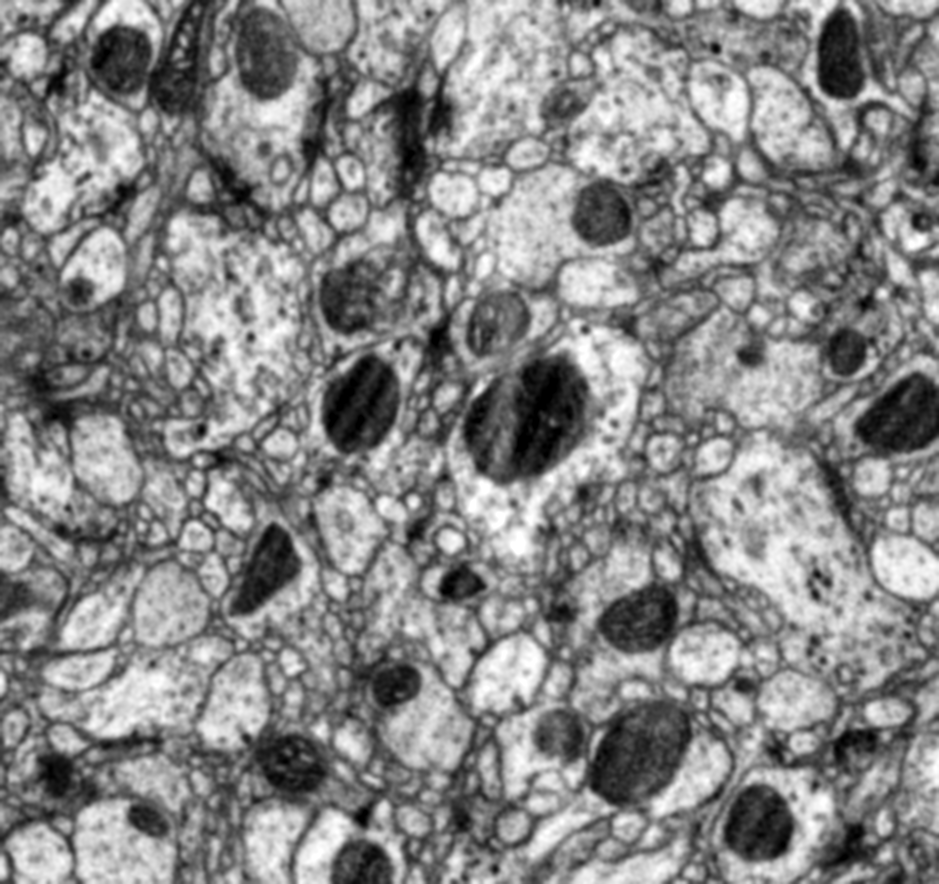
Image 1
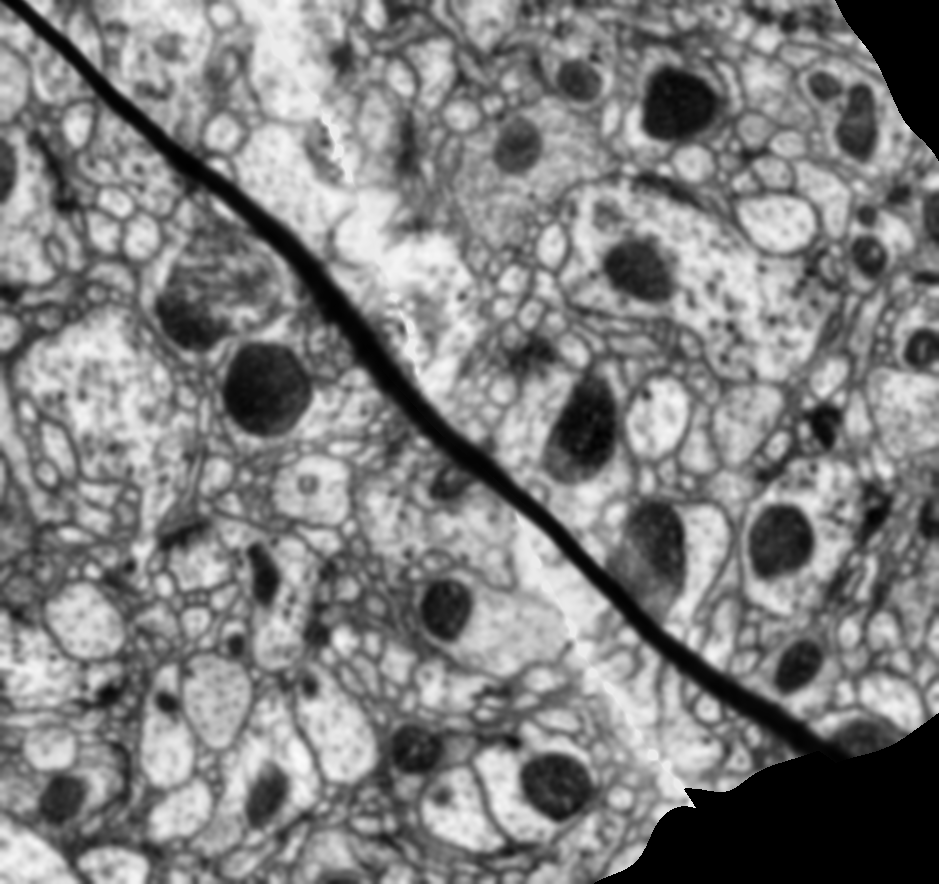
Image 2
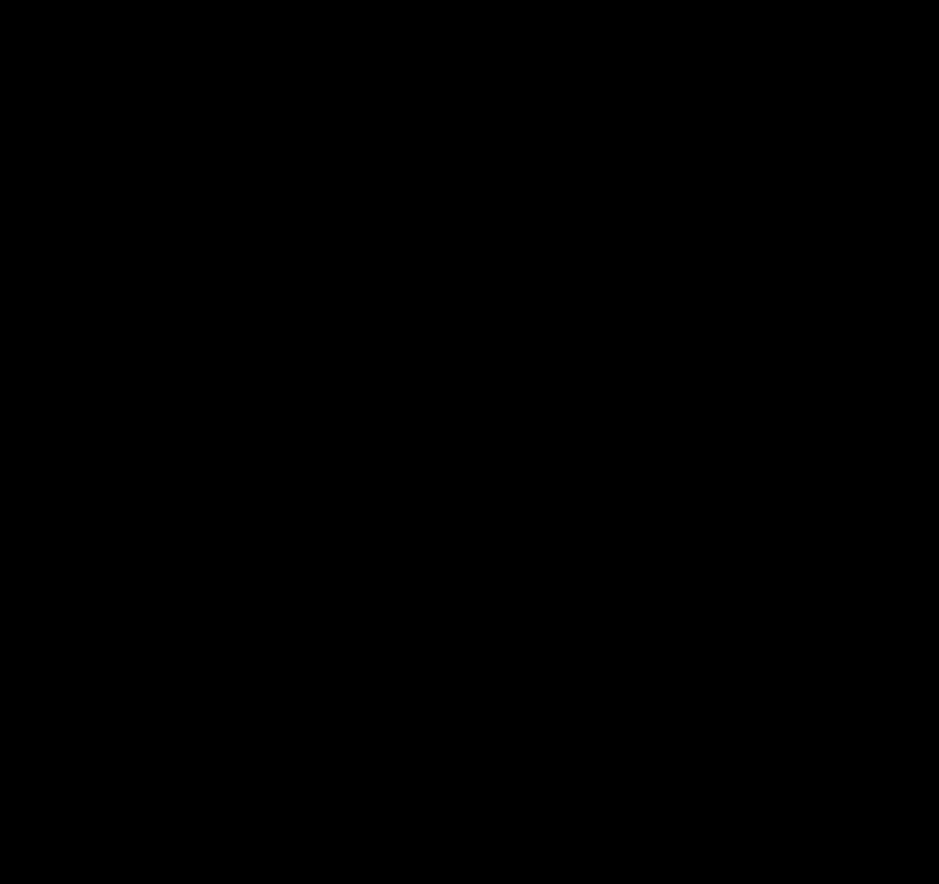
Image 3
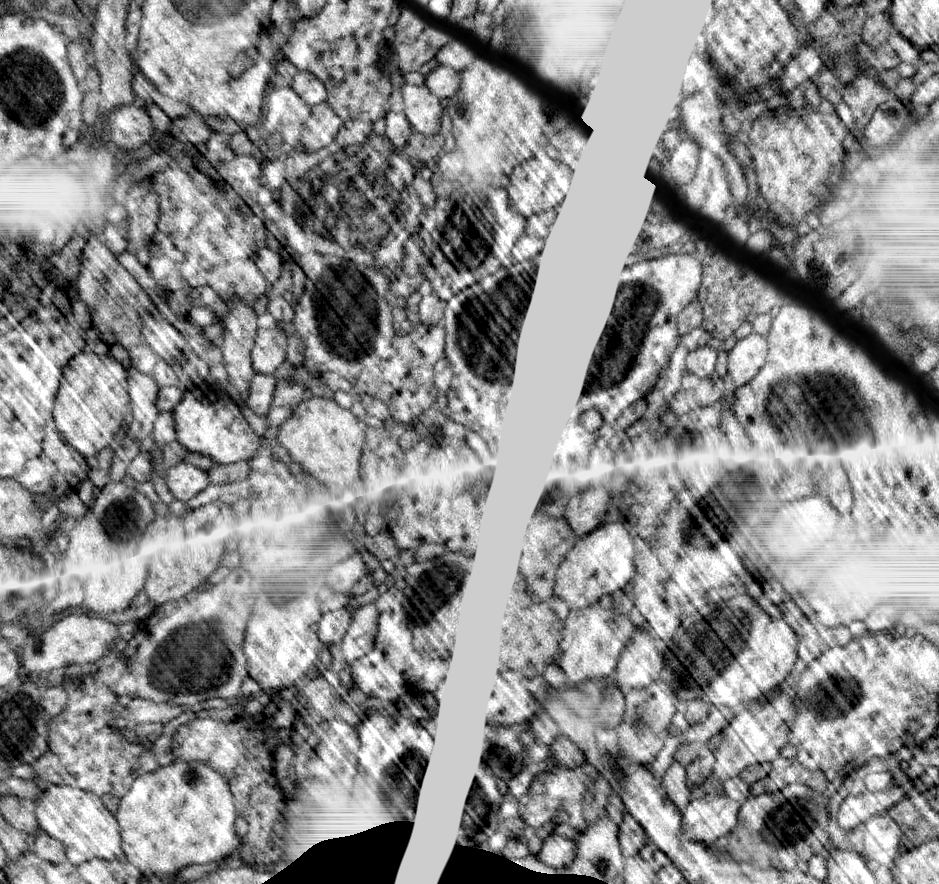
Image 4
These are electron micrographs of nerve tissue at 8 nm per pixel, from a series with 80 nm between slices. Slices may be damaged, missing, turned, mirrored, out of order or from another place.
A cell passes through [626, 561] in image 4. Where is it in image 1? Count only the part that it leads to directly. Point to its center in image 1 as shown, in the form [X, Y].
[504, 681]

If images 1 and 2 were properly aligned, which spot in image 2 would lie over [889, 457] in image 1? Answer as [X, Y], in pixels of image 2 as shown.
[694, 141]

